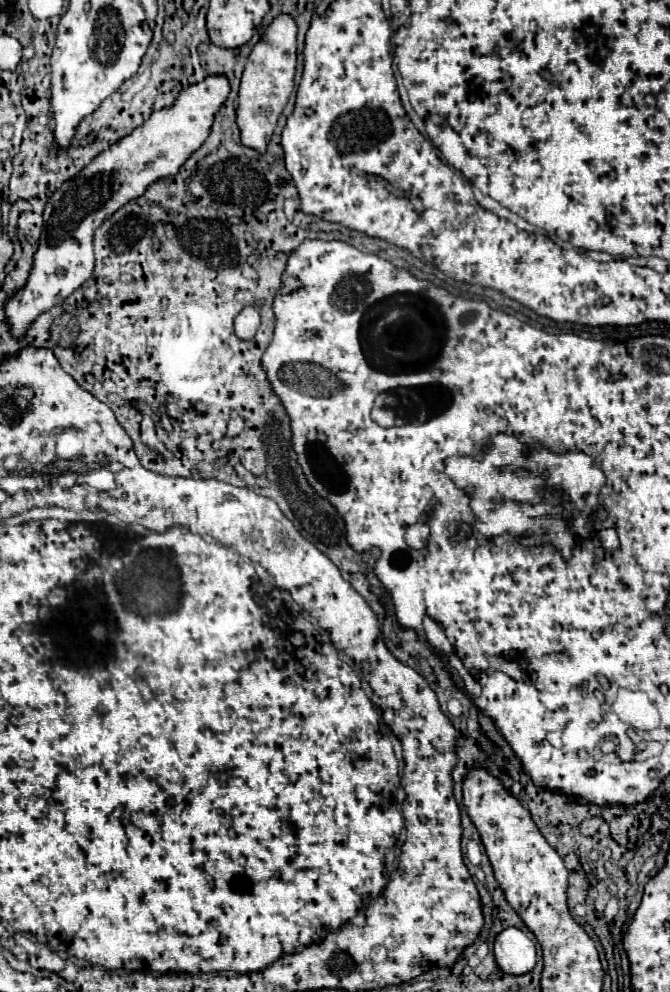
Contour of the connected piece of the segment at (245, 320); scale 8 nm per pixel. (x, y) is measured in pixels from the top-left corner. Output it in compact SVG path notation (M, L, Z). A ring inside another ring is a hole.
M244 307L238 316L234 320L234 330L235 334L239 338L244 338L244 340L249 339L249 335L252 335L251 329L249 328L249 321L253 319L253 307Z

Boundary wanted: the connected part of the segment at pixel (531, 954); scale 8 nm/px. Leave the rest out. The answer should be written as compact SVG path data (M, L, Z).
M504 928L494 940L496 964L506 974L528 974L536 964L536 946L520 928Z

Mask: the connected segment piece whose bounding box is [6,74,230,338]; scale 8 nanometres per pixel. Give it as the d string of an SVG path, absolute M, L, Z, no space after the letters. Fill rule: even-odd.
M222 74L206 76L202 82L186 86L170 108L152 112L152 116L128 136L100 152L78 176L64 182L44 208L44 230L28 284L6 304L6 318L14 338L20 338L38 314L62 304L80 288L94 270L92 236L94 230L130 200L136 200L146 188L162 178L180 172L184 162L206 142L214 116L230 94L230 82Z

